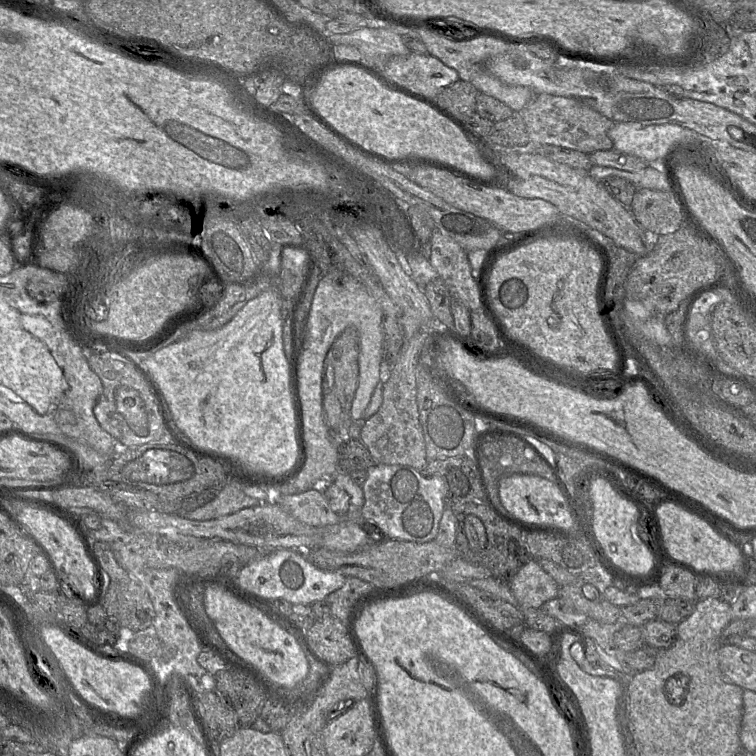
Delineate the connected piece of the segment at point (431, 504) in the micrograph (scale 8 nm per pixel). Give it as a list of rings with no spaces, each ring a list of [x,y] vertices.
[[[377,464],[368,470],[362,470],[362,471],[367,471],[367,479],[364,482],[364,484],[362,485],[362,490],[363,490],[363,495],[364,495],[364,504],[363,504],[362,508],[358,511],[358,519],[360,521],[364,521],[367,523],[375,523],[383,532],[385,538],[389,538],[389,539],[393,539],[393,540],[402,540],[402,541],[409,541],[409,542],[415,542],[415,543],[425,543],[425,542],[433,541],[435,539],[435,537],[438,533],[438,527],[439,527],[439,523],[440,523],[442,514],[445,510],[445,484],[444,484],[443,479],[440,476],[424,477],[419,473],[419,471],[415,470],[414,468],[409,467],[409,466],[403,466],[403,465]]]

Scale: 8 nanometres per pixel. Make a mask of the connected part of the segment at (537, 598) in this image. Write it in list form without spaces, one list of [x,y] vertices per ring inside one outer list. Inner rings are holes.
[[[531,559],[506,581],[520,609],[541,608],[547,601],[556,598],[560,586]]]

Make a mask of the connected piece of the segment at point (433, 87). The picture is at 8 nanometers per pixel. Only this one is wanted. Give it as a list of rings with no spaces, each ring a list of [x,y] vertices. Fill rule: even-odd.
[[[415,52],[390,58],[381,72],[398,84],[433,98],[460,80],[458,72],[438,58]]]

